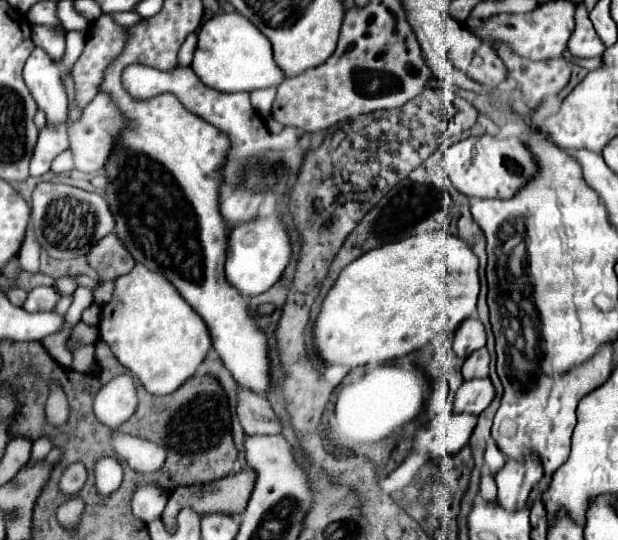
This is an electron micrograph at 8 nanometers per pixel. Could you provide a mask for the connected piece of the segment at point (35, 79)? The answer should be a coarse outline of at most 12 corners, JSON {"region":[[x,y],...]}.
{"region":[[69,31],[53,61],[37,47],[23,69],[25,85],[49,127],[67,121],[67,89],[85,35]]}

